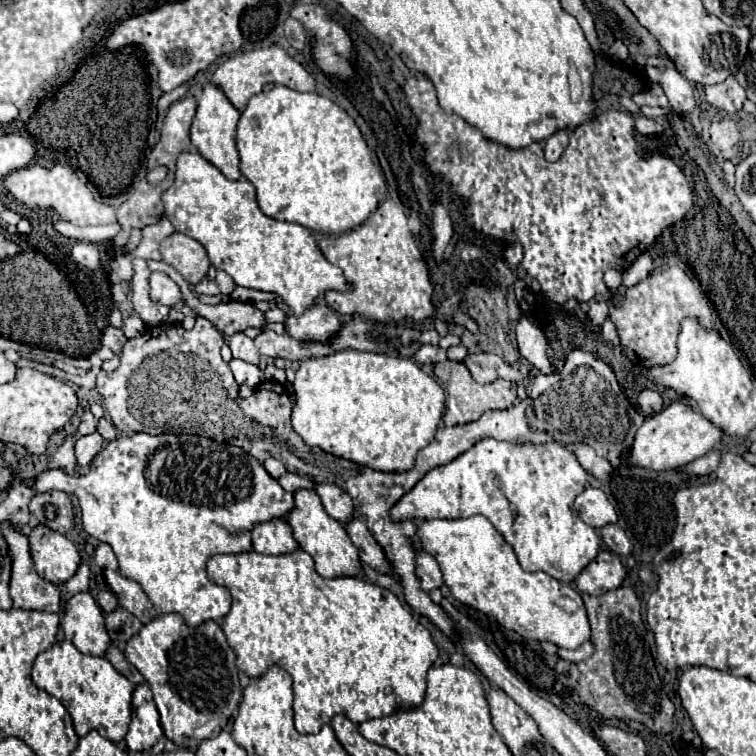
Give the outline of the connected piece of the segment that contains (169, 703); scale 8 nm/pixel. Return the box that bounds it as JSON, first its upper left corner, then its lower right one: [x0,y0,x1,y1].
[124,614,242,750]

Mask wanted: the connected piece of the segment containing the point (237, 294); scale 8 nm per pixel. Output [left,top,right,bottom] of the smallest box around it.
[230,286,276,302]

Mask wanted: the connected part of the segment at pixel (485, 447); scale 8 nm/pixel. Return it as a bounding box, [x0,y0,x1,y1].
[390,438,600,584]

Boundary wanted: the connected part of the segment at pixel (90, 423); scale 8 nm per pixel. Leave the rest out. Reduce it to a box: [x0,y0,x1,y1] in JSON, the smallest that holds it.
[78,412,98,434]

